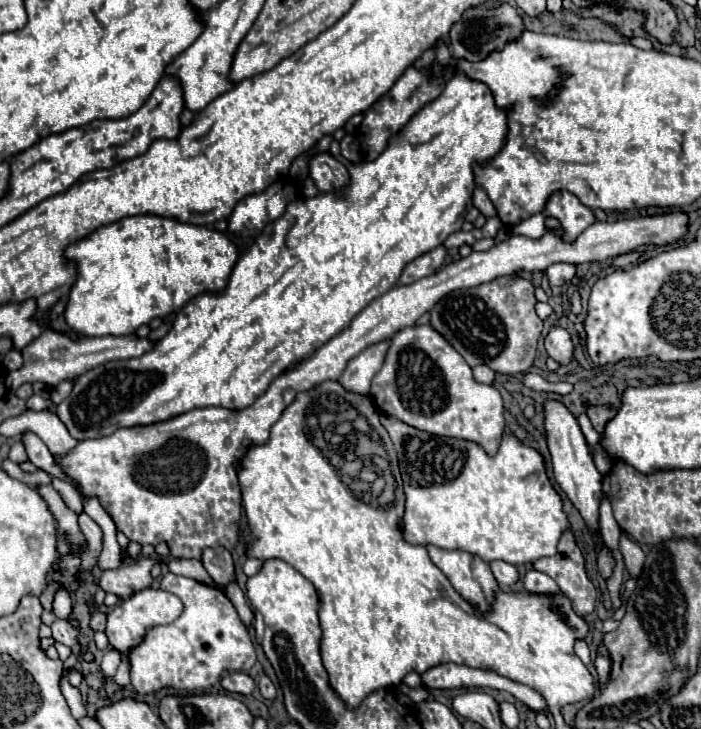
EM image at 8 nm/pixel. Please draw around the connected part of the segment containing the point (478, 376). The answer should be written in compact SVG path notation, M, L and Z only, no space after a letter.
M478 365L472 371L474 371L474 379L478 383L486 383L486 385L490 385L494 381L494 375L496 375L488 365Z

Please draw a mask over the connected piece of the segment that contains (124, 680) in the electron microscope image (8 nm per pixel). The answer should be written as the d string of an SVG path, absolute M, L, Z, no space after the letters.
M128 653L122 655L122 663L116 671L116 677L114 681L120 685L120 687L128 687L130 685L130 665L128 665Z

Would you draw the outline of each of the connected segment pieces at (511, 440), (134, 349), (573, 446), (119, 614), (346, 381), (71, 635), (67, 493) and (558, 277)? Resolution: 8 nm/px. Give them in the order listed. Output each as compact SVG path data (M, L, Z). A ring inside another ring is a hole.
M392 415L382 417L390 439L398 451L400 473L406 493L406 511L402 517L402 535L412 545L436 545L440 549L460 549L478 555L484 563L506 561L512 565L532 563L540 557L552 557L556 543L566 531L568 519L562 511L562 499L552 489L544 459L532 447L522 445L516 437L504 435L498 455L488 457L482 447L462 439L436 437L414 429Z
M46 329L40 337L36 337L32 343L28 343L22 349L22 357L24 357L24 365L16 371L8 371L4 375L4 387L8 391L16 391L20 385L24 383L46 383L56 387L60 381L70 381L90 369L94 369L96 365L108 363L112 359L130 359L130 357L140 357L144 353L148 353L154 347L154 341L148 337L138 337L138 335L120 335L120 337L82 337L80 341L72 341L68 337L64 337L58 331Z
M546 401L544 403L544 413L546 413L546 435L548 435L548 449L552 455L552 465L554 465L554 479L560 485L560 489L568 495L572 505L580 511L586 527L594 533L600 531L598 525L598 507L602 495L602 475L594 465L590 447L580 431L578 421L574 415L562 405L560 401Z
M152 587L144 589L144 591L132 595L130 599L118 603L114 609L108 611L108 625L106 625L108 641L114 649L118 649L122 653L130 651L130 647L134 647L134 643L142 641L142 635L150 627L172 623L182 613L182 609L184 609L184 605L176 595L172 595L168 591L162 591L162 589L152 589Z
M384 339L380 343L366 347L360 355L350 359L348 367L344 369L344 373L340 377L340 383L350 391L358 391L362 395L368 395L370 381L378 373L378 369L382 367L388 347L390 347L390 339Z
M56 619L52 625L52 637L54 641L60 641L68 647L76 647L78 645L78 627L72 619Z
M52 477L52 486L56 489L63 498L66 505L76 514L84 512L82 497L80 493L70 484Z
M556 263L546 269L546 277L548 277L550 285L564 285L574 275L576 275L576 265L570 265L570 263Z

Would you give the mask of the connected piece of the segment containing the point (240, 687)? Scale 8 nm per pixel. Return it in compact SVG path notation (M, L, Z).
M232 671L232 673L226 673L222 677L222 687L230 693L240 693L240 695L250 695L254 691L254 681L252 677L248 677L246 673L240 673L240 671Z

